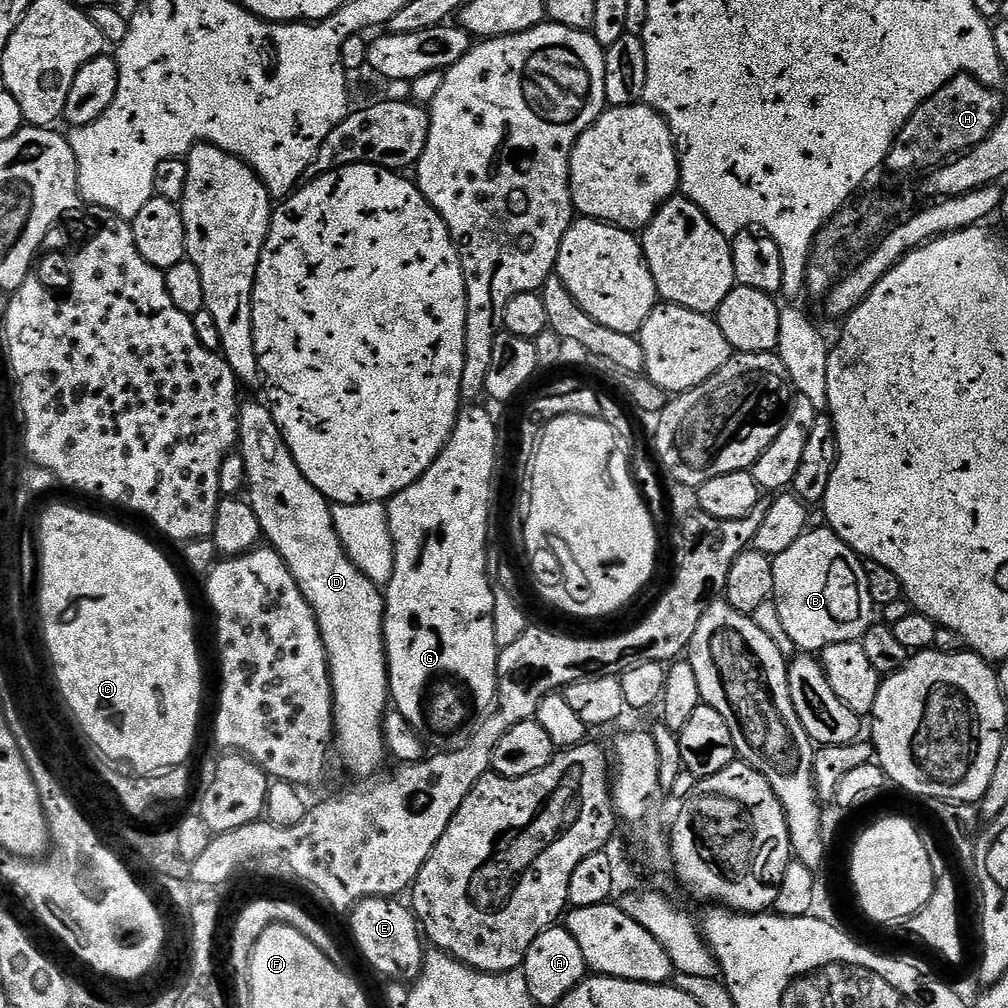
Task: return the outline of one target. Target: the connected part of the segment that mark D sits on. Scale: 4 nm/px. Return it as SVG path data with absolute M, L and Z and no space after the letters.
M245 399L240 405L240 439L238 451L246 462L248 482L246 499L254 514L262 522L263 539L276 549L286 562L290 574L298 582L302 594L314 610L320 633L328 655L328 669L332 679L332 701L336 711L336 730L334 748L344 759L344 764L356 776L372 778L381 771L386 761L384 744L384 717L390 708L390 689L388 686L388 654L384 650L384 606L385 593L381 585L354 566L338 538L334 526L332 504L320 491L304 477L302 470L294 462L284 441L284 431L274 422L274 414L267 403Z

